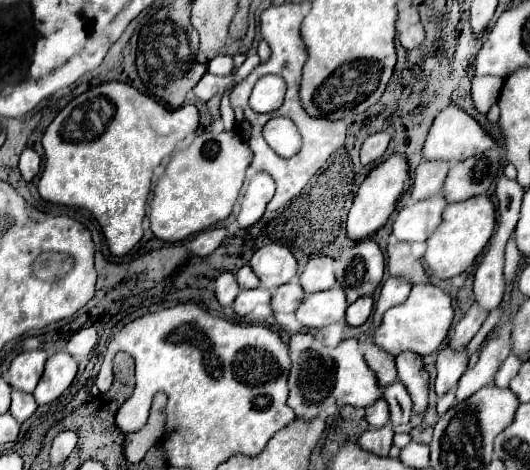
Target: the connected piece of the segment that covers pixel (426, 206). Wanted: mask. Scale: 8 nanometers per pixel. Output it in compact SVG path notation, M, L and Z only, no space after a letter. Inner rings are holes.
M442 197L404 205L392 225L394 239L408 241L408 243L426 241L442 223L444 207L446 207L446 201Z

